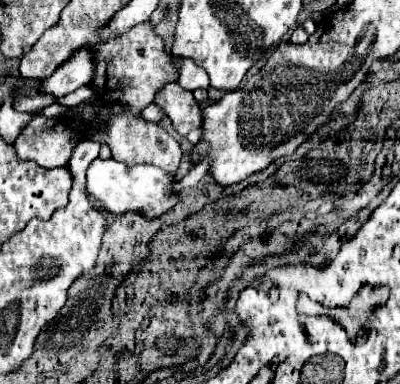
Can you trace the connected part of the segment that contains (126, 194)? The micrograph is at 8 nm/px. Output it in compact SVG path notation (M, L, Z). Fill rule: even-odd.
M95 159L87 169L87 193L109 213L139 211L147 217L159 217L177 203L175 179L153 165L127 167L125 163L111 159Z

